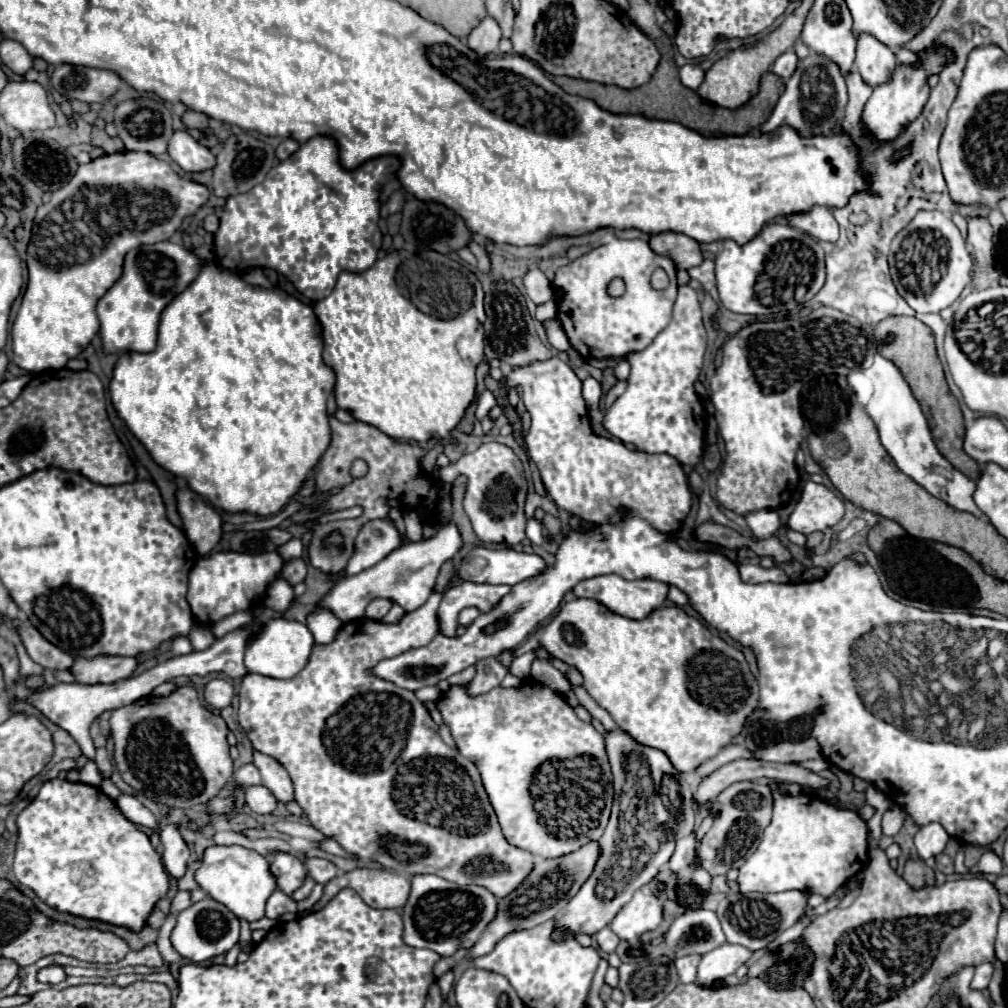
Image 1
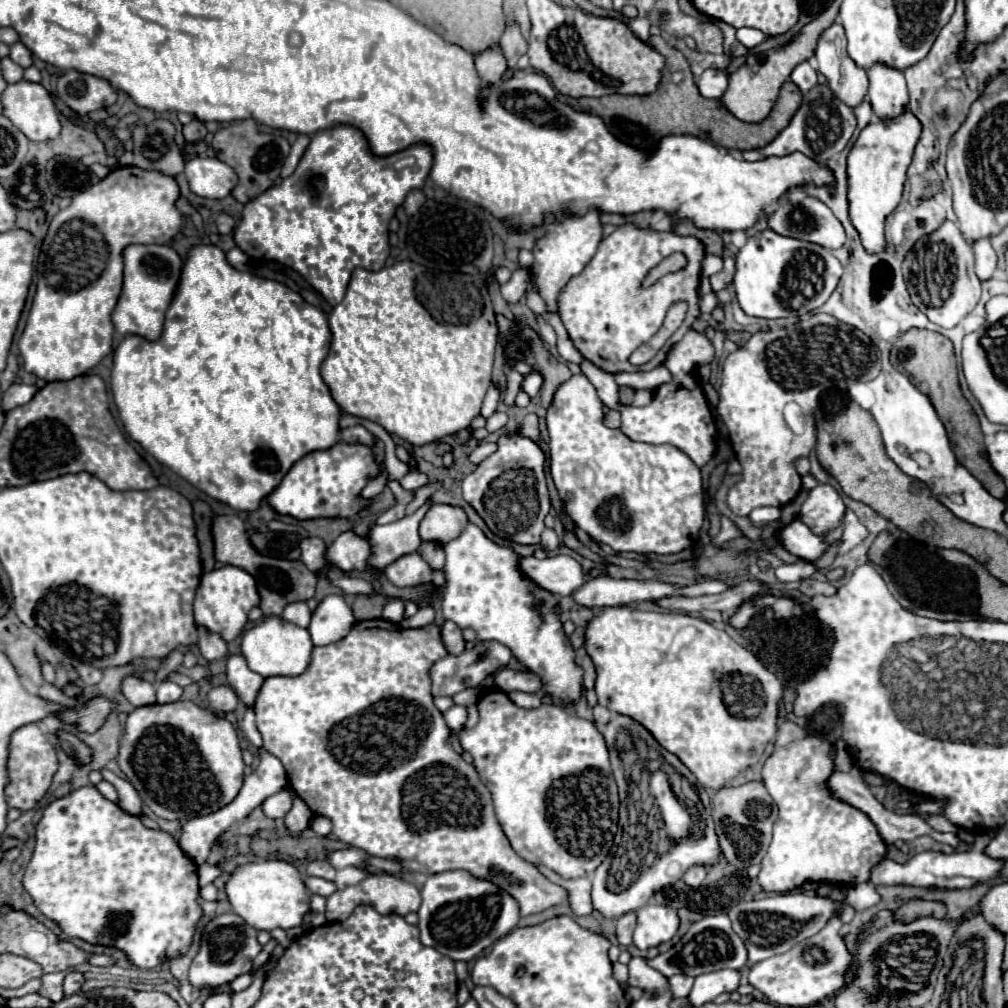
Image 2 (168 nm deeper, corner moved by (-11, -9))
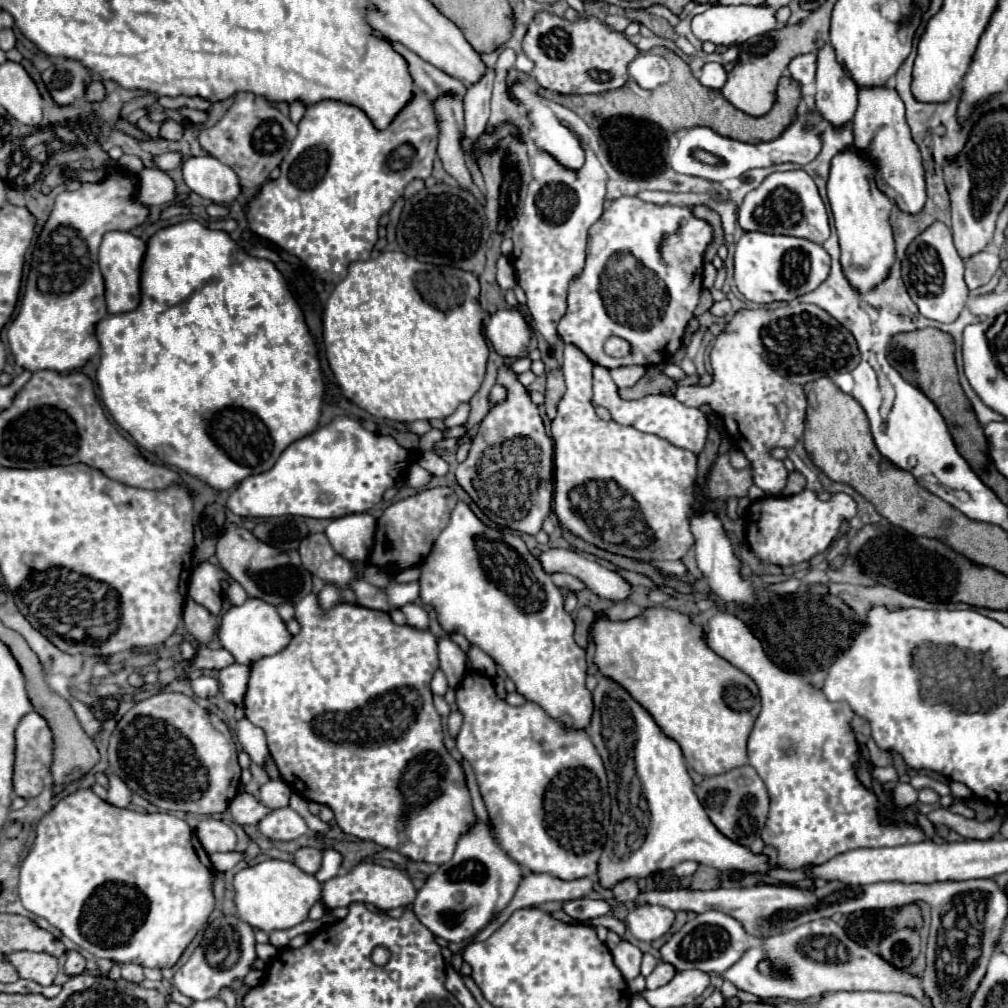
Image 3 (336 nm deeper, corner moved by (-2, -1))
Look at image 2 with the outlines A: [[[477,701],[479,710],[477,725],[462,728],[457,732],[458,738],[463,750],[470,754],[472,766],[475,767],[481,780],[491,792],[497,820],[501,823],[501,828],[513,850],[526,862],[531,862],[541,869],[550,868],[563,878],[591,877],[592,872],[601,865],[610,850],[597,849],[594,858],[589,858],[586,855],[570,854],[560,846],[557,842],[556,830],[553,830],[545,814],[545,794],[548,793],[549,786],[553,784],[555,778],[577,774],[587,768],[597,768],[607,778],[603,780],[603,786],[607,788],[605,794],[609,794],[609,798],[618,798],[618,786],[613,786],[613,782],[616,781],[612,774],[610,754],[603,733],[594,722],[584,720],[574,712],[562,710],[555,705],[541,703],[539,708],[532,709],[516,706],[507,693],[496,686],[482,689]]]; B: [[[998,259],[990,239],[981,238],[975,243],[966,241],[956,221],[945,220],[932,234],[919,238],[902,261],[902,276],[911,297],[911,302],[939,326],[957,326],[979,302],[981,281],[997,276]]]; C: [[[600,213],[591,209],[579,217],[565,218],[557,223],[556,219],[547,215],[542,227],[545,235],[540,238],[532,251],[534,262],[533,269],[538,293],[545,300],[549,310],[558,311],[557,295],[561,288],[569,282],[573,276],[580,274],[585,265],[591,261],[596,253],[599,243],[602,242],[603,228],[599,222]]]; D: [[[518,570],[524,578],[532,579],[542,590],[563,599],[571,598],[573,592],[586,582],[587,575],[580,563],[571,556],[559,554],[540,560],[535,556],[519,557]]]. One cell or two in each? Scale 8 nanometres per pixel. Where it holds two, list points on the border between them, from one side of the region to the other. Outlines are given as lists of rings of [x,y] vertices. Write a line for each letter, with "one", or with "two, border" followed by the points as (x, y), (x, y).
A: one
B: two, border (972, 243), (974, 272), (981, 280)
C: one
D: one

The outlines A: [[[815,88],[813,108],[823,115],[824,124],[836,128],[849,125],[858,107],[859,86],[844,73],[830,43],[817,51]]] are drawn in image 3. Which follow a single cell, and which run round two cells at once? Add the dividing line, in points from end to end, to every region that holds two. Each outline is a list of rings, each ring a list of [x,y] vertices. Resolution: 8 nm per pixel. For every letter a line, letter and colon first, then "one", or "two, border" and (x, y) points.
A: one

